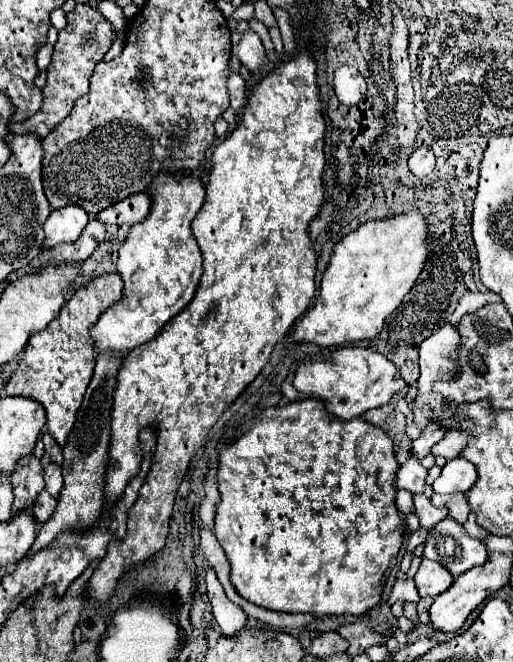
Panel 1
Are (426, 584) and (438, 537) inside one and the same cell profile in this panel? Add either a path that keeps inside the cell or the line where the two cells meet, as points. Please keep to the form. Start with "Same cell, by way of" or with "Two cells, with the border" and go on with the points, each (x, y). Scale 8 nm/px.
Two cells, with the border (422, 557), (437, 561), (454, 578)

